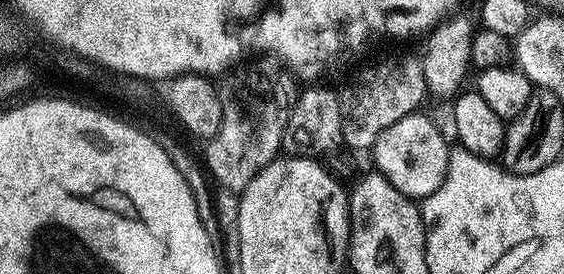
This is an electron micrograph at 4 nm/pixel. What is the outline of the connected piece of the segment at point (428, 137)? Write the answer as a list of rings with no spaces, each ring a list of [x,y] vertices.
[[[416,112],[397,120],[393,128],[385,128],[381,136],[377,136],[373,147],[375,154],[374,169],[384,174],[406,198],[422,200],[427,198],[447,178],[447,161],[451,150],[443,139],[443,134],[423,115],[423,112]]]

